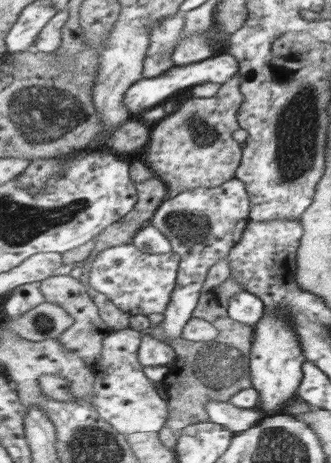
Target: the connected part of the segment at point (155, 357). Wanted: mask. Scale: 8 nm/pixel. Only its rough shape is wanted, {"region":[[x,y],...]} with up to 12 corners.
{"region":[[130,317],[128,329],[142,331],[140,365],[176,363],[174,349],[152,337],[148,317]]}

